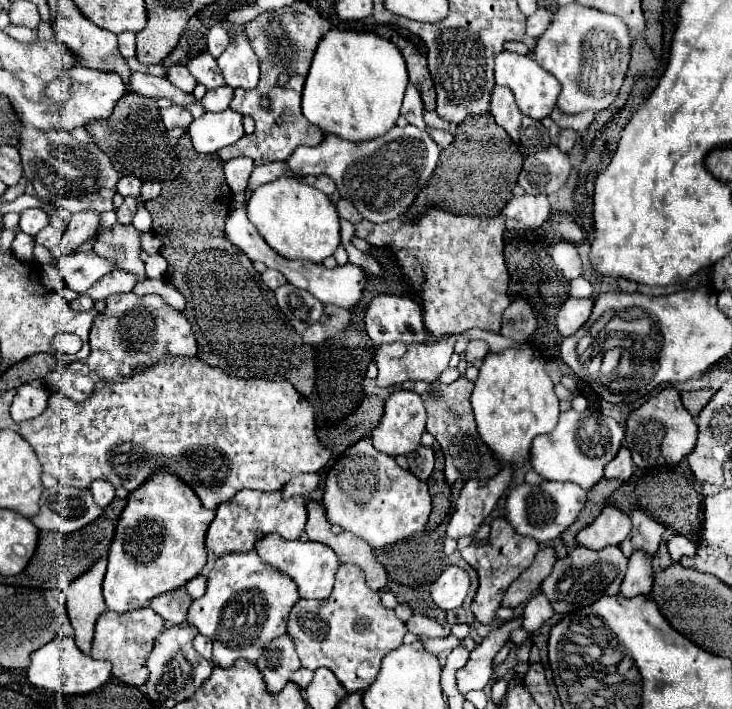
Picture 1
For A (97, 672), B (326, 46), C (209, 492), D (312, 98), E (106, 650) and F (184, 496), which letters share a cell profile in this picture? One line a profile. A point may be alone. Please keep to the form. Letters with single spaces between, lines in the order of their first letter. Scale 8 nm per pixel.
A
B D
C
E
F

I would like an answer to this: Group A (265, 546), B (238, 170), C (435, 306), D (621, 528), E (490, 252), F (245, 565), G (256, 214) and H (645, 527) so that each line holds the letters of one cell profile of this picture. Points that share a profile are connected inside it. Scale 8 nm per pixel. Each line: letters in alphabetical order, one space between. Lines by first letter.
A
B
C E
D
F
G
H

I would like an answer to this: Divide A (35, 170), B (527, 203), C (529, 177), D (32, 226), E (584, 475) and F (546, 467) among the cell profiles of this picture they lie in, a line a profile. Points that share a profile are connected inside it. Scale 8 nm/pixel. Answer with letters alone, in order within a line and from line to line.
A
B
C
D
E F

